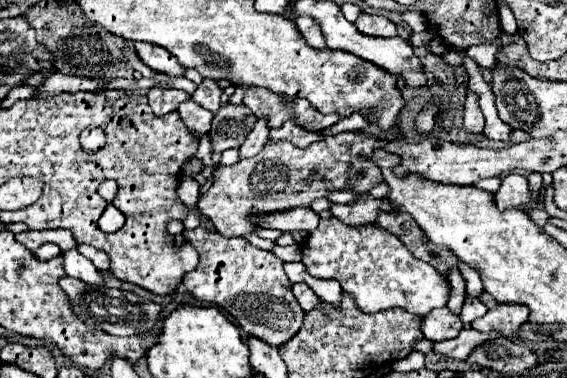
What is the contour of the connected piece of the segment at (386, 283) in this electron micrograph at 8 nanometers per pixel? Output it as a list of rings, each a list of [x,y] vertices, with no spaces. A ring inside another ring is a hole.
[[[334,216],[328,220],[320,220],[318,228],[312,234],[308,234],[306,246],[304,244],[300,246],[300,252],[304,254],[302,262],[310,276],[338,280],[342,286],[342,292],[350,294],[356,306],[366,314],[382,312],[388,308],[402,308],[410,314],[426,316],[434,308],[444,308],[450,296],[450,284],[434,270],[434,266],[414,258],[414,254],[394,234],[378,228],[376,224],[370,224],[364,228],[350,228]]]

